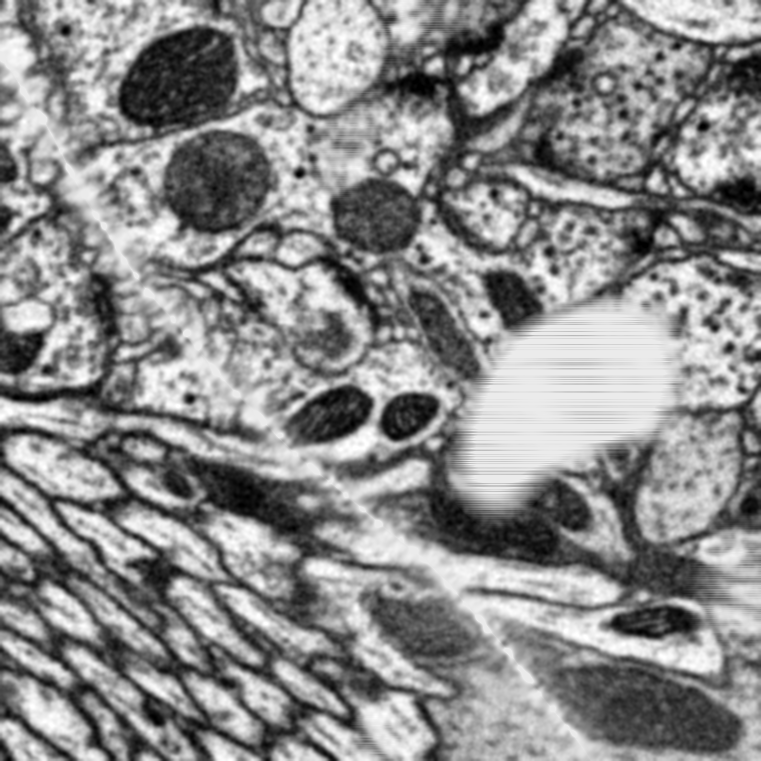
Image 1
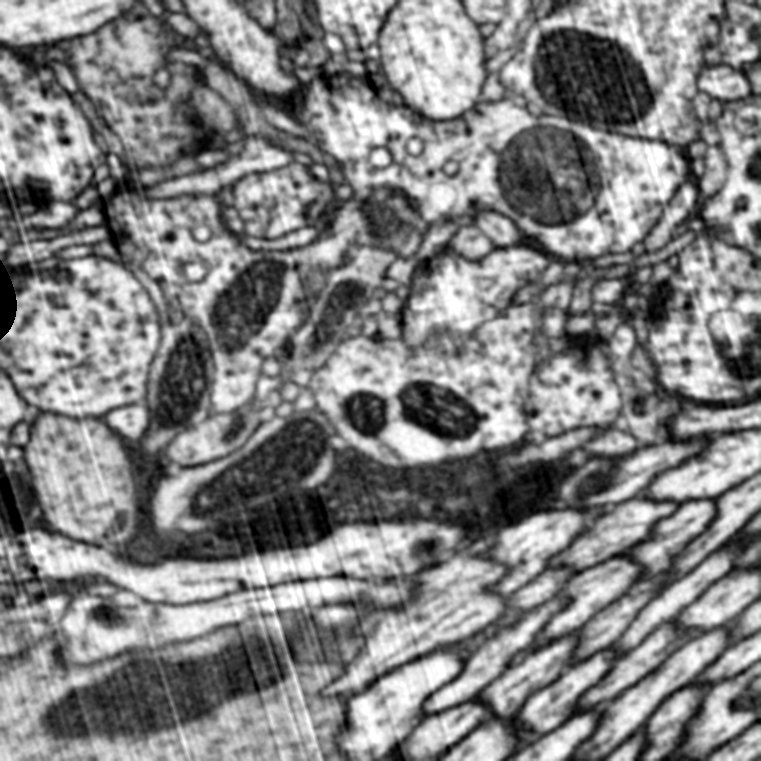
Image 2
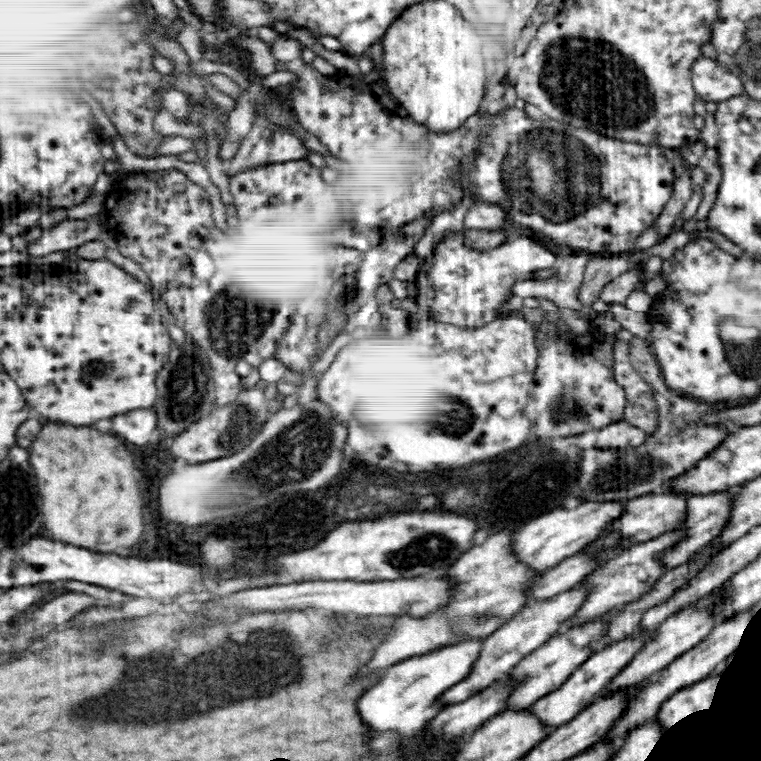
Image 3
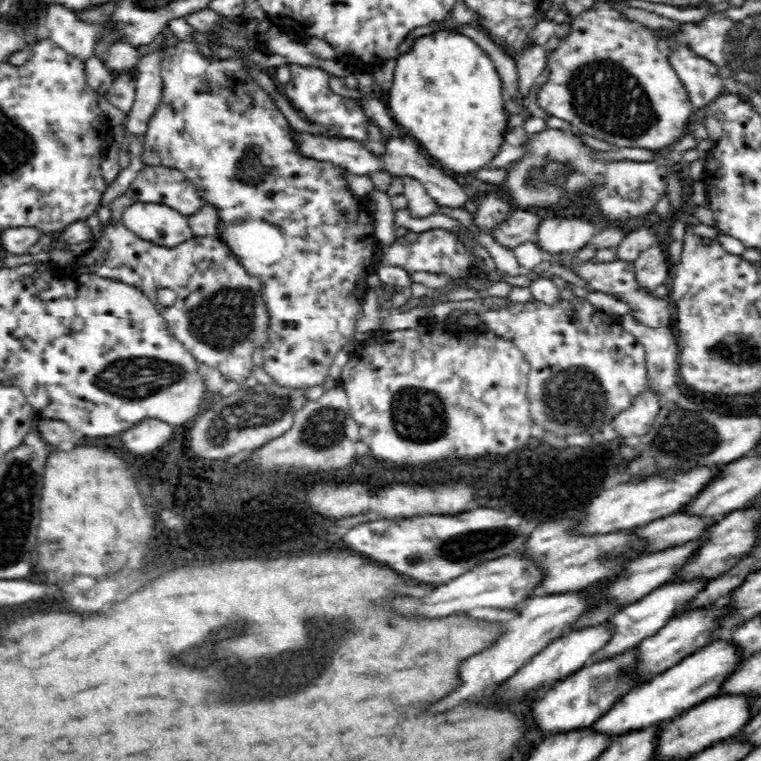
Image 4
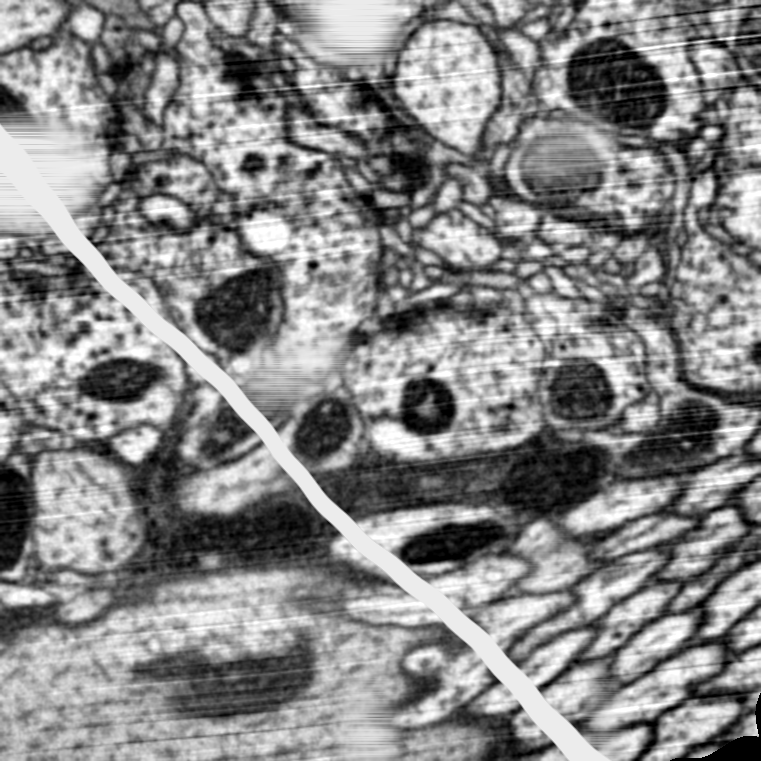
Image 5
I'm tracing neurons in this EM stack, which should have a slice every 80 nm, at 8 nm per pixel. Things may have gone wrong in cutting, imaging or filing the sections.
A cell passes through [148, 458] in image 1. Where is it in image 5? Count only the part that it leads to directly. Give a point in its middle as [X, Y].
[645, 415]

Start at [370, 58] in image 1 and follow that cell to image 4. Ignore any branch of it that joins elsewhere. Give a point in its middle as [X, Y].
[447, 92]

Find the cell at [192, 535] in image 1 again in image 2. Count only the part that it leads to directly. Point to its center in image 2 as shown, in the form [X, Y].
[632, 521]

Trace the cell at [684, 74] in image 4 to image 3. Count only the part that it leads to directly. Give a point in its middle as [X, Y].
[713, 82]

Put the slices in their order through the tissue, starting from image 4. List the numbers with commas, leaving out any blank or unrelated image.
4, 5, 3, 2, 1

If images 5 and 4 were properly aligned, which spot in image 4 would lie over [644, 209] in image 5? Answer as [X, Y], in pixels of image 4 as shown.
[637, 216]

